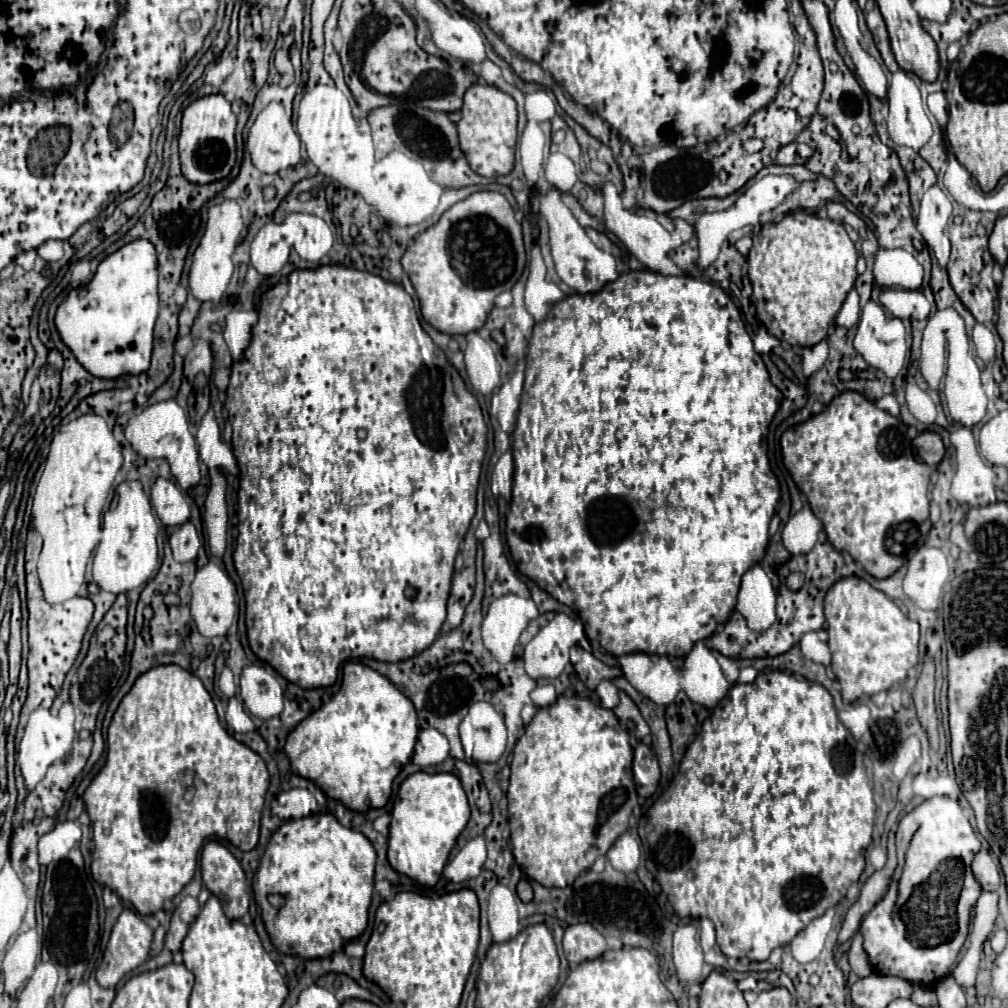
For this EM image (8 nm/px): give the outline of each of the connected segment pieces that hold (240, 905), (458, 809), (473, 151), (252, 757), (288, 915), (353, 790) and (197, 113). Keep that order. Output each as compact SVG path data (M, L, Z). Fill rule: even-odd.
M210 841L200 857L202 881L216 895L228 919L242 919L250 907L250 887L238 859L220 843Z
M452 773L410 775L398 789L388 835L388 861L394 871L408 875L424 887L434 887L442 875L456 839L470 819L470 807L462 783Z
M476 83L464 95L462 119L458 123L460 147L468 157L470 167L482 177L508 175L514 169L514 151L518 139L516 101L492 85Z
M158 665L156 669L150 669L148 673L140 675L136 685L130 689L130 693L122 699L118 711L114 713L114 719L108 727L108 759L106 759L106 765L104 769L96 775L96 779L90 783L90 787L86 789L84 793L84 803L86 803L86 811L90 815L90 821L92 821L92 829L94 829L94 861L92 861L92 877L104 885L104 887L110 887L120 899L132 903L132 907L138 911L138 915L152 915L156 911L162 909L162 903L166 899L172 899L176 897L184 885L190 883L190 879L194 877L194 871L196 871L196 865L198 865L198 851L200 847L204 845L204 839L206 837L220 837L220 839L226 839L230 841L234 847L238 847L240 851L250 851L256 847L258 843L258 829L260 829L260 815L262 815L262 807L264 807L264 795L268 791L268 785L270 785L270 773L266 769L266 763L262 761L262 757L258 753L254 753L250 747L238 743L218 721L218 715L216 715L216 707L214 707L214 701L210 697L210 693L206 691L206 687L202 685L202 681L192 675L190 671L178 667L178 665ZM182 769L190 769L196 773L196 779L194 779L194 787L196 787L196 795L194 799L188 803L184 801L184 787L182 783L178 781L178 773Z
M316 813L302 819L286 821L272 837L260 859L260 867L254 875L254 899L260 907L260 915L266 921L266 929L274 947L284 955L296 955L304 959L328 957L342 949L348 941L360 937L368 925L368 907L374 891L374 863L376 851L372 843L358 831L348 829L336 821L332 814ZM280 893L286 897L286 905L270 919L268 895Z
M347 661L340 691L288 735L284 751L296 775L314 781L328 797L362 813L388 803L394 777L414 753L418 731L414 703L390 679L359 661Z
M220 95L202 97L184 109L178 143L180 143L182 173L190 183L208 185L230 175L236 163L234 131L236 131L236 115L232 113L228 101Z

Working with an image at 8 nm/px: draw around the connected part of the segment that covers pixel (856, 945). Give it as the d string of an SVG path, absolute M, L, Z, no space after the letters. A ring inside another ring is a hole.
M852 937L852 943L850 943L850 951L848 951L848 961L850 961L850 967L852 971L858 975L858 977L868 977L872 973L872 965L868 961L868 955L864 953L862 949L862 937Z

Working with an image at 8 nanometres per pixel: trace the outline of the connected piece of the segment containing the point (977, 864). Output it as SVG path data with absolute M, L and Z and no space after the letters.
M986 849L978 851L972 861L974 877L980 881L984 891L996 891L1000 885L1000 864L996 857Z

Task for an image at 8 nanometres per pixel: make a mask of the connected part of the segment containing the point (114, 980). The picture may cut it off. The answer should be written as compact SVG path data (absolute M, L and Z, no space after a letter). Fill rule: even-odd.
M124 909L112 929L96 979L102 987L116 987L124 975L138 969L152 945L152 929L130 909Z

